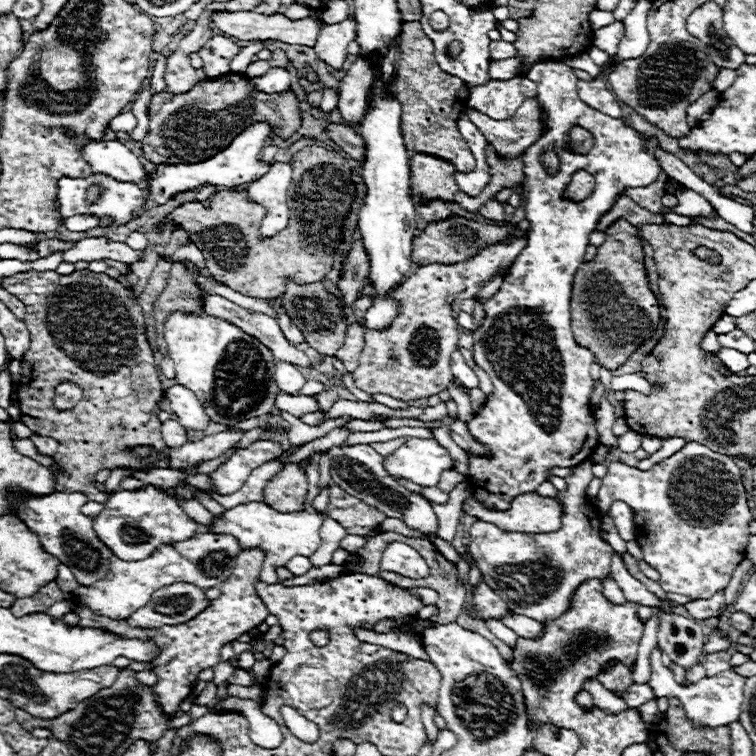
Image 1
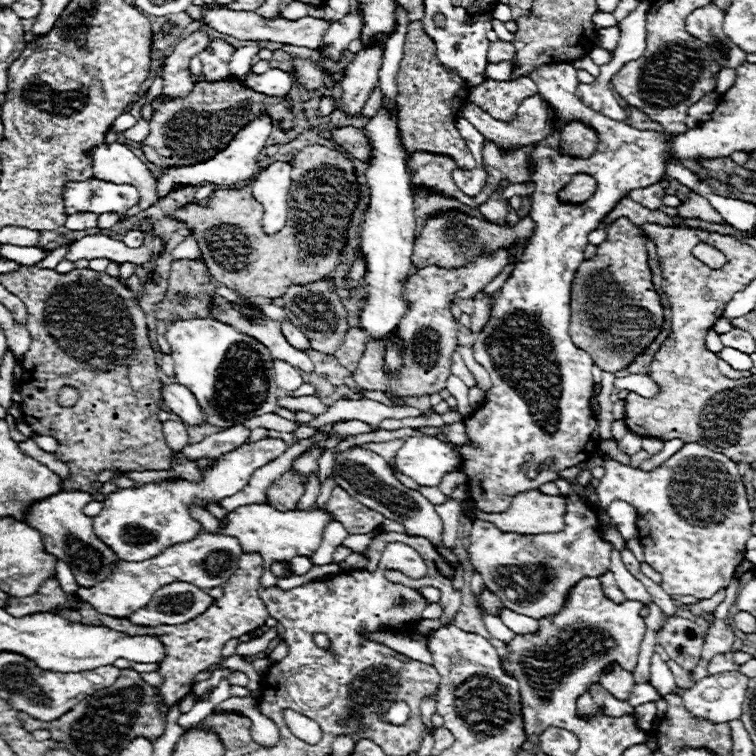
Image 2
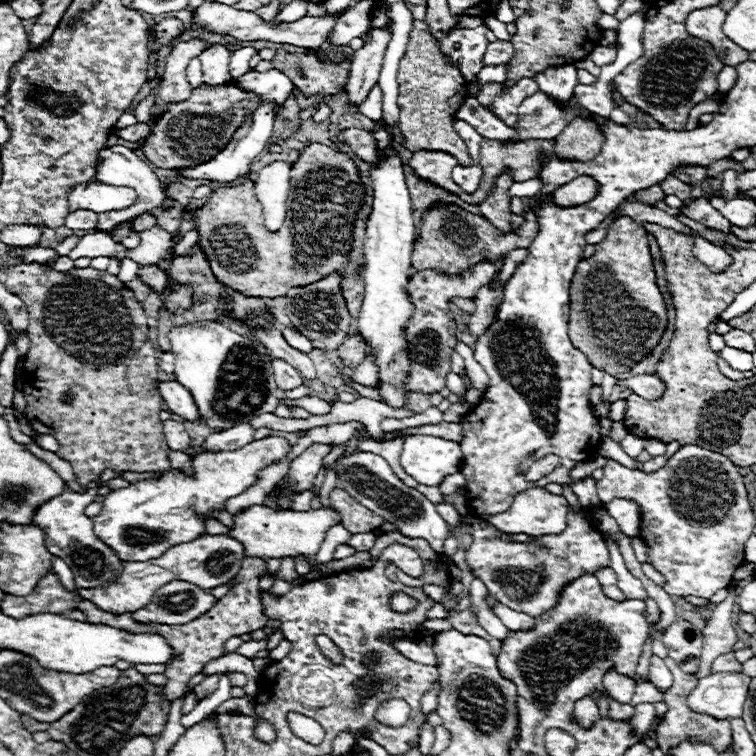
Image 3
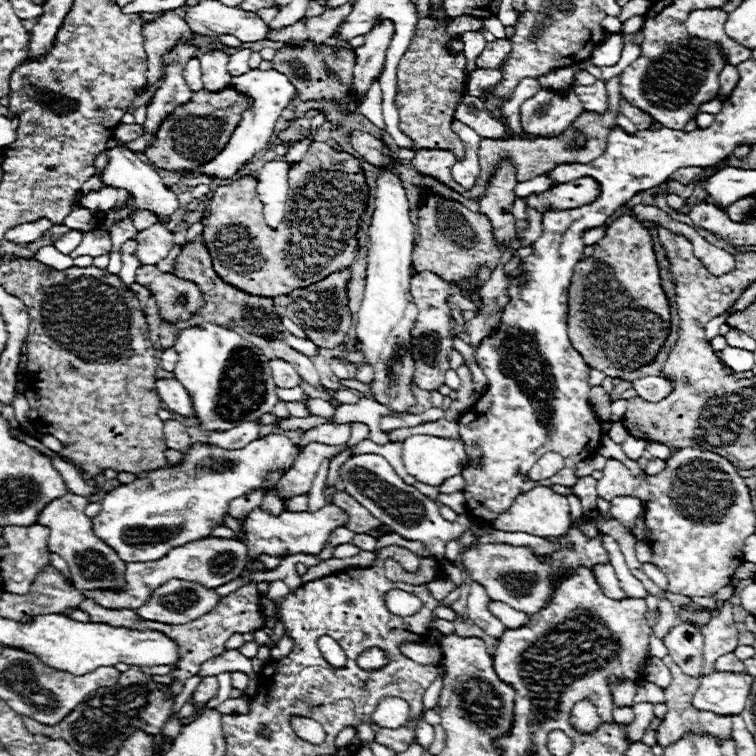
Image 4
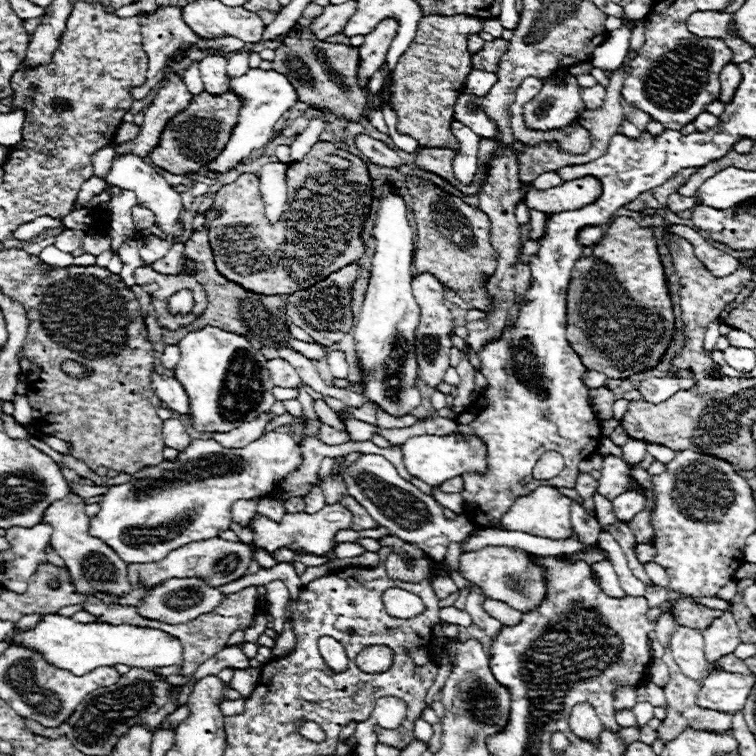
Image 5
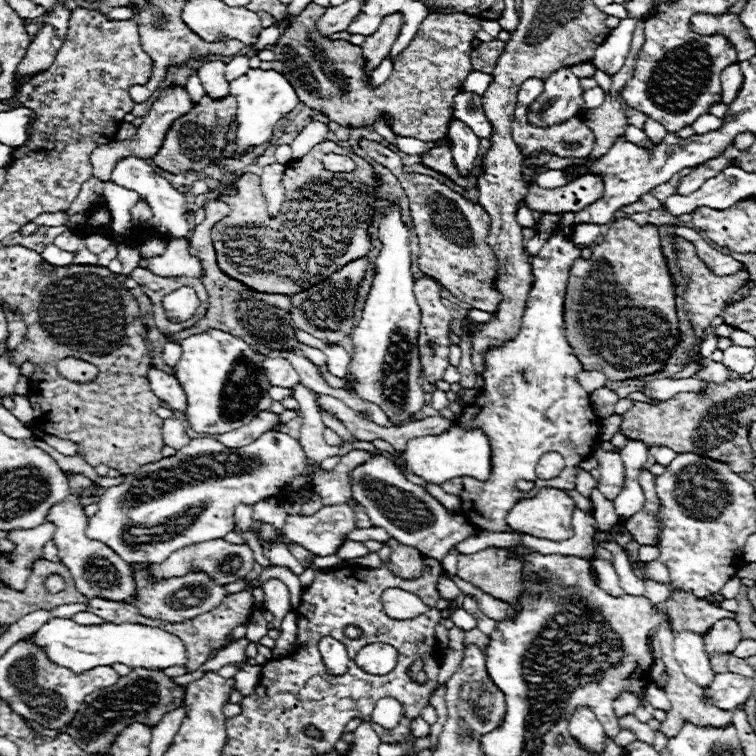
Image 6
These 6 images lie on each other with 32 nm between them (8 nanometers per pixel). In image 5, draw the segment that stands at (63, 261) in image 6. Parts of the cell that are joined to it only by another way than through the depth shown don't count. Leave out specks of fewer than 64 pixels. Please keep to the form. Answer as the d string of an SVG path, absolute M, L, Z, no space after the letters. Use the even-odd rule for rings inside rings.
M46 246L46 248L38 254L38 258L40 258L44 264L52 266L52 268L68 268L68 266L72 266L72 254L60 252L56 246Z

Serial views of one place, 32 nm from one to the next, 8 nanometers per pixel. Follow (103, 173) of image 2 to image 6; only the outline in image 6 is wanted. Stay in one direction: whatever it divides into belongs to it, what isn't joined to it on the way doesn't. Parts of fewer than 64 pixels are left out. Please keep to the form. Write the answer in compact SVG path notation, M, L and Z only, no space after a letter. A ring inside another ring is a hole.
M128 156L128 158L122 158L116 162L114 170L112 170L112 176L110 176L110 182L126 188L126 190L134 190L140 200L148 200L148 206L152 208L154 212L154 226L166 234L166 236L172 236L172 238L180 238L180 236L186 236L190 232L190 226L188 226L188 220L186 220L186 202L184 202L184 196L174 190L168 180L164 180L160 174L154 172L154 168L138 158L138 156Z

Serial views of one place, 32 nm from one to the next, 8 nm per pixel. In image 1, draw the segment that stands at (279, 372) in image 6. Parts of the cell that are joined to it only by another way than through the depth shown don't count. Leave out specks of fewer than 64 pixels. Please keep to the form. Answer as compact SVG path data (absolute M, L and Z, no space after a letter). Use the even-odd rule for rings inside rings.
M280 362L280 364L276 366L276 376L274 376L274 380L276 380L278 388L280 388L282 392L286 392L286 394L296 394L296 392L300 392L300 388L306 384L304 374L302 374L296 366L292 366L292 364L288 364L288 362Z

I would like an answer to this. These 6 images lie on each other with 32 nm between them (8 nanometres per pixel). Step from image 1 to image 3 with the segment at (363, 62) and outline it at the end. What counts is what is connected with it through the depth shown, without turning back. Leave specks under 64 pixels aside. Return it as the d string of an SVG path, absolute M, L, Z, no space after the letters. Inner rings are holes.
M374 30L366 36L366 44L354 52L350 76L344 84L346 100L350 106L360 106L368 98L368 92L378 84L384 50L388 46L390 36L390 30Z

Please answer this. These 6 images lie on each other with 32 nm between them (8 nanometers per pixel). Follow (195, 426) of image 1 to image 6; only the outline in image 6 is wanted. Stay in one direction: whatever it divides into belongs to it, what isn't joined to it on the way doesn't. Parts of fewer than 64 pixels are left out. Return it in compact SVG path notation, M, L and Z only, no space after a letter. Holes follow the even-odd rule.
M152 366L148 372L148 380L150 380L150 388L154 390L154 394L162 402L166 402L170 410L186 412L186 394L174 376L168 376Z

